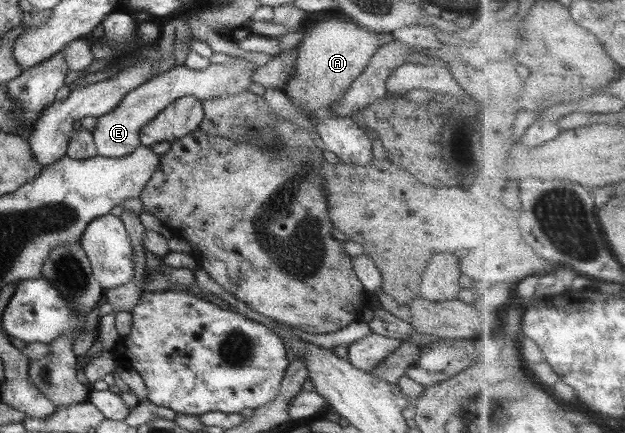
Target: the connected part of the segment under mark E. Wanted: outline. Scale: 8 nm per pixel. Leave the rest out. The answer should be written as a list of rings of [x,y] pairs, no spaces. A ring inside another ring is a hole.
[[[239,56],[231,57],[225,65],[210,63],[209,67],[203,71],[189,69],[187,65],[175,65],[169,71],[147,80],[134,91],[127,93],[123,101],[111,113],[98,118],[92,132],[98,155],[117,158],[133,153],[142,145],[140,129],[145,127],[163,108],[167,108],[167,105],[181,97],[191,95],[203,101],[249,91],[249,84],[253,82],[251,74],[253,74],[254,67],[253,61]]]

